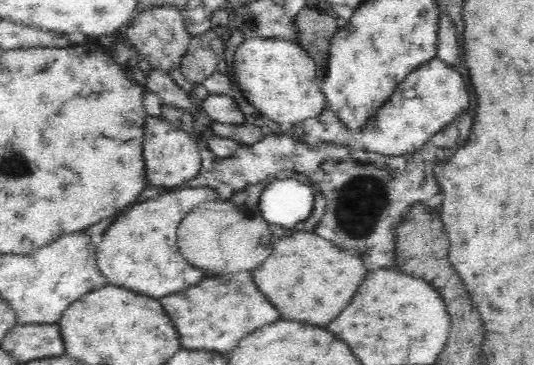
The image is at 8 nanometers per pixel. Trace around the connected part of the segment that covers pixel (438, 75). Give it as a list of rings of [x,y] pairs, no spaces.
[[[435,57],[417,67],[417,71],[413,71],[405,78],[405,83],[401,83],[393,99],[389,99],[389,103],[381,109],[381,115],[376,114],[377,121],[369,119],[367,127],[363,131],[357,131],[357,135],[353,135],[353,141],[369,148],[369,151],[377,151],[383,155],[414,152],[430,140],[431,135],[439,133],[459,115],[467,113],[469,107],[471,107],[471,91],[461,71],[453,69],[451,65]]]

